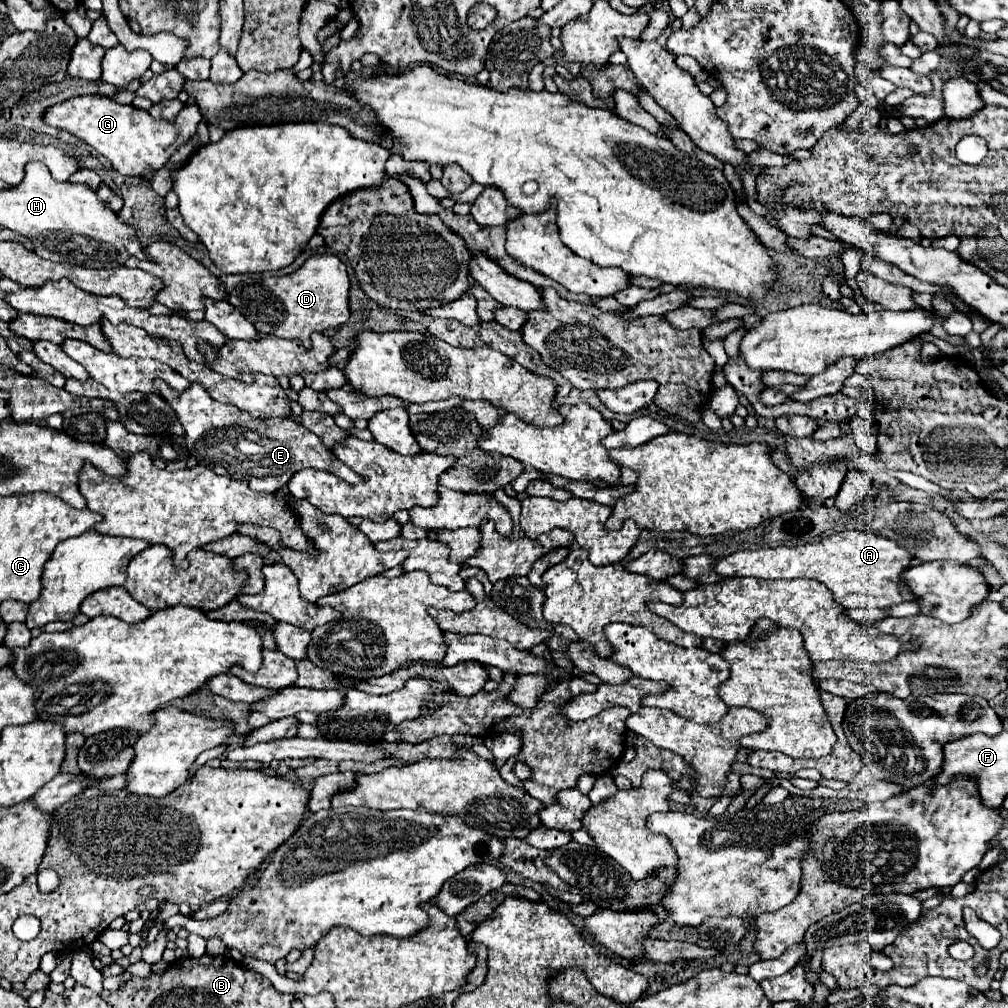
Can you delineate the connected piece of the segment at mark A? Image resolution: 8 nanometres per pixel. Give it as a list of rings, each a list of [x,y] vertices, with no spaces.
[[[843,531],[821,541],[799,547],[775,547],[757,551],[739,551],[715,563],[721,577],[759,577],[759,579],[815,579],[825,583],[839,605],[855,607],[891,607],[903,601],[915,601],[917,595],[909,591],[901,575],[909,569],[913,555],[897,545],[893,539],[881,537],[873,531]]]

